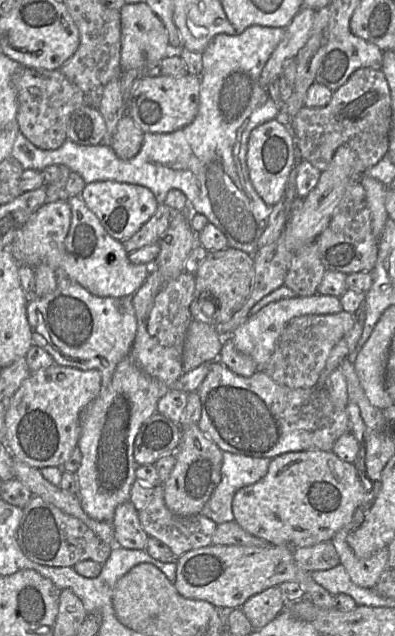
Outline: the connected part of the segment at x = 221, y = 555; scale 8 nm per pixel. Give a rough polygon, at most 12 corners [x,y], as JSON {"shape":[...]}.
{"shape":[[212,544],[177,559],[185,598],[221,611],[294,581],[321,608],[334,596],[294,548]]}

